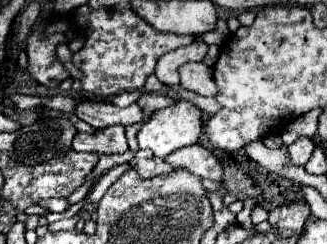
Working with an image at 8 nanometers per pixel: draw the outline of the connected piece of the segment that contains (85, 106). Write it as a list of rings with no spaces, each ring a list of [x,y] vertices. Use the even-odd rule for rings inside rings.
[[[92,100],[78,102],[74,114],[94,128],[106,128],[114,124],[128,126],[144,120],[144,112],[138,104],[132,104],[128,108],[118,108],[110,102],[92,102]]]

